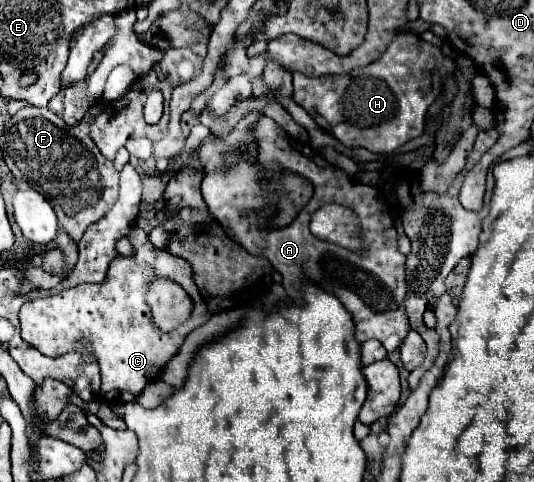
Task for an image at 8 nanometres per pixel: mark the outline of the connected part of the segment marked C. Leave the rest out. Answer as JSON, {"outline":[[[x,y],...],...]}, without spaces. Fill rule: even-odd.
{"outline":[[[133,226],[127,234],[135,254],[117,256],[103,284],[81,284],[73,290],[63,290],[57,296],[37,298],[27,302],[21,312],[21,338],[45,356],[61,356],[75,350],[73,338],[85,338],[101,366],[101,396],[108,403],[129,402],[141,390],[157,380],[167,362],[179,352],[187,334],[209,320],[203,296],[195,286],[195,272],[187,260],[151,246],[145,230]],[[151,274],[173,278],[193,300],[193,312],[187,322],[173,332],[159,332],[151,322],[151,312],[143,302],[143,286]]]}

